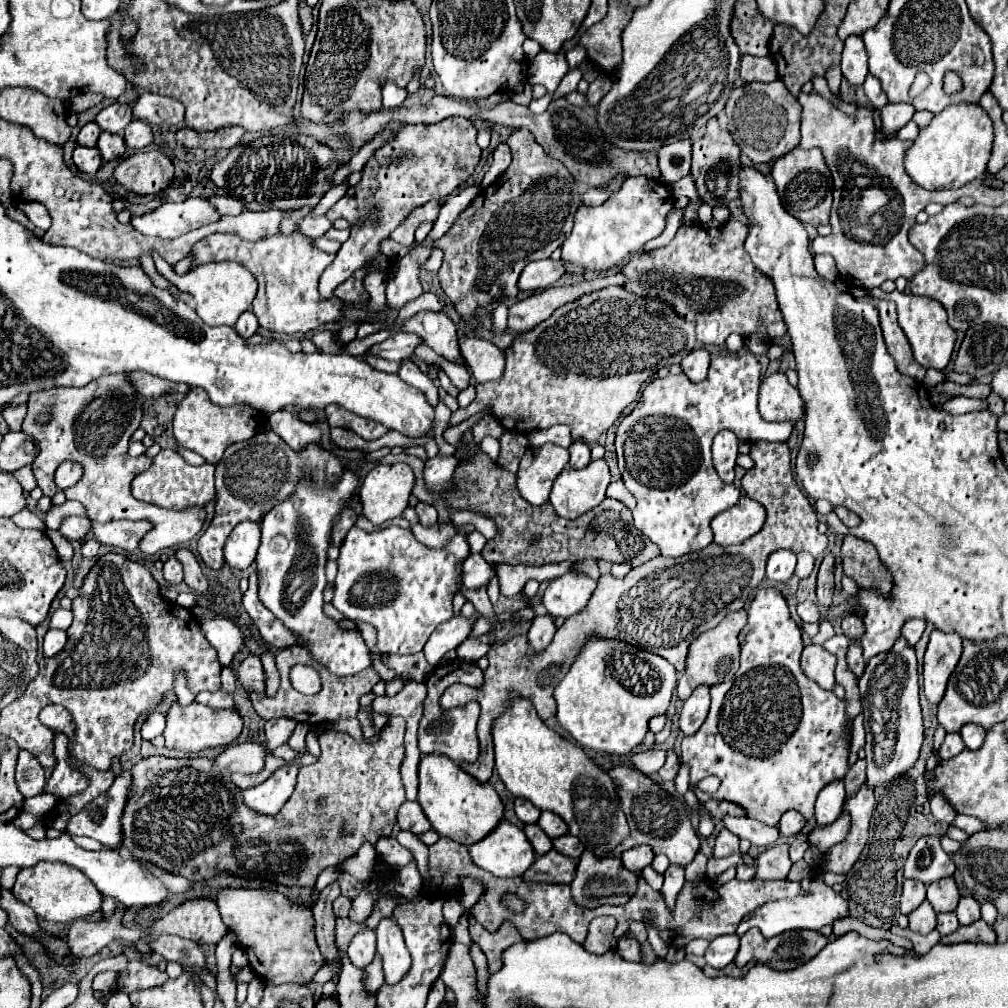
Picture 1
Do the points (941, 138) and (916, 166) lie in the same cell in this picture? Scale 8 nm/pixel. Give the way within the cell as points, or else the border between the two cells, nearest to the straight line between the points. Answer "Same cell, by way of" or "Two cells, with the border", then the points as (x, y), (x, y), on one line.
Same cell, by way of (927, 149)

